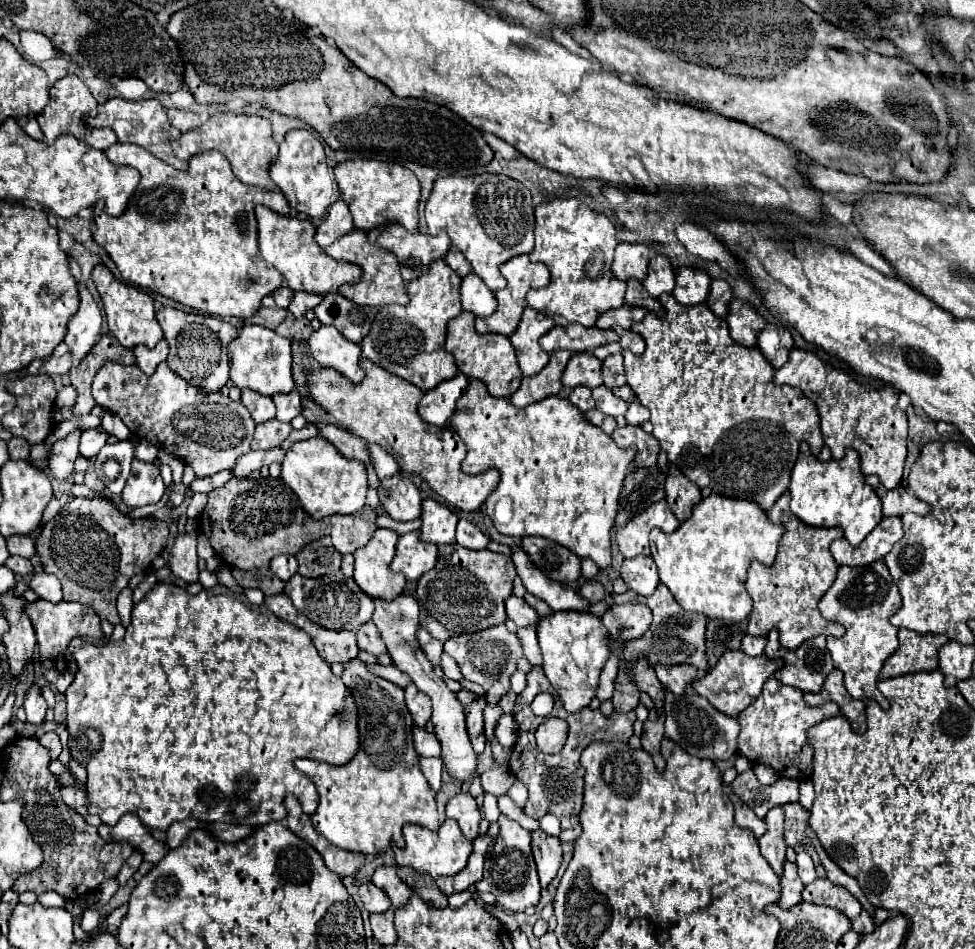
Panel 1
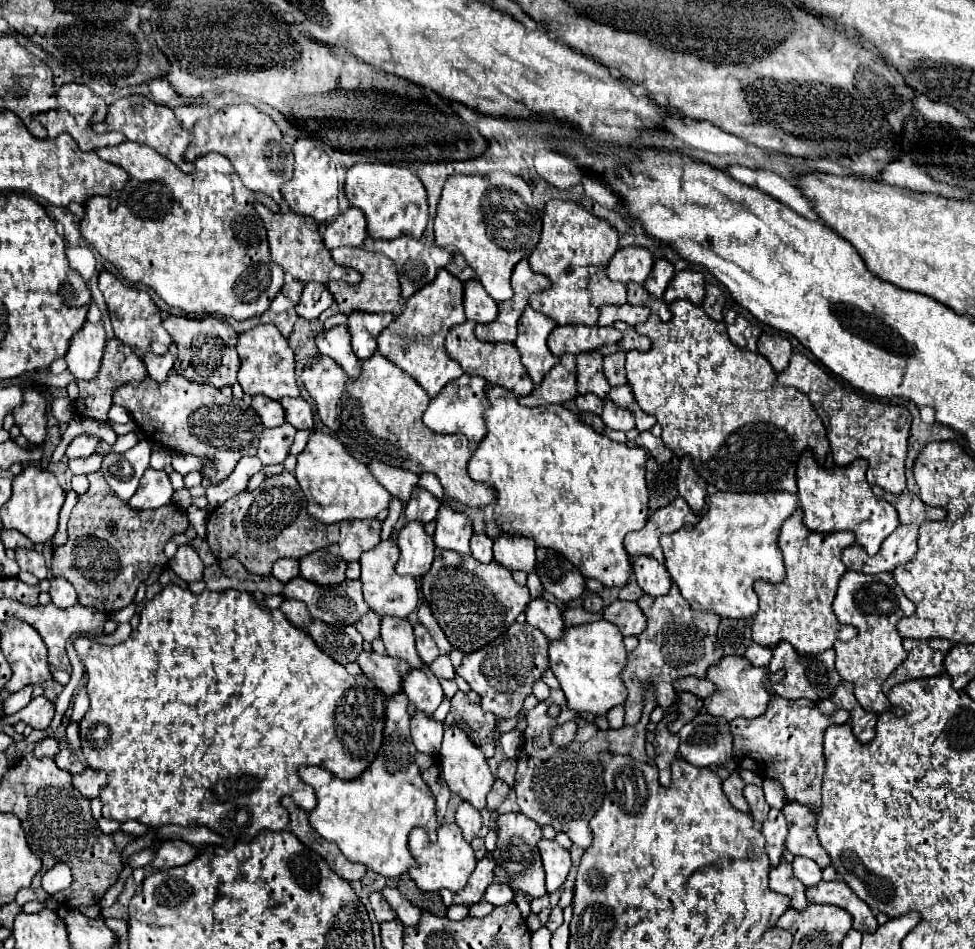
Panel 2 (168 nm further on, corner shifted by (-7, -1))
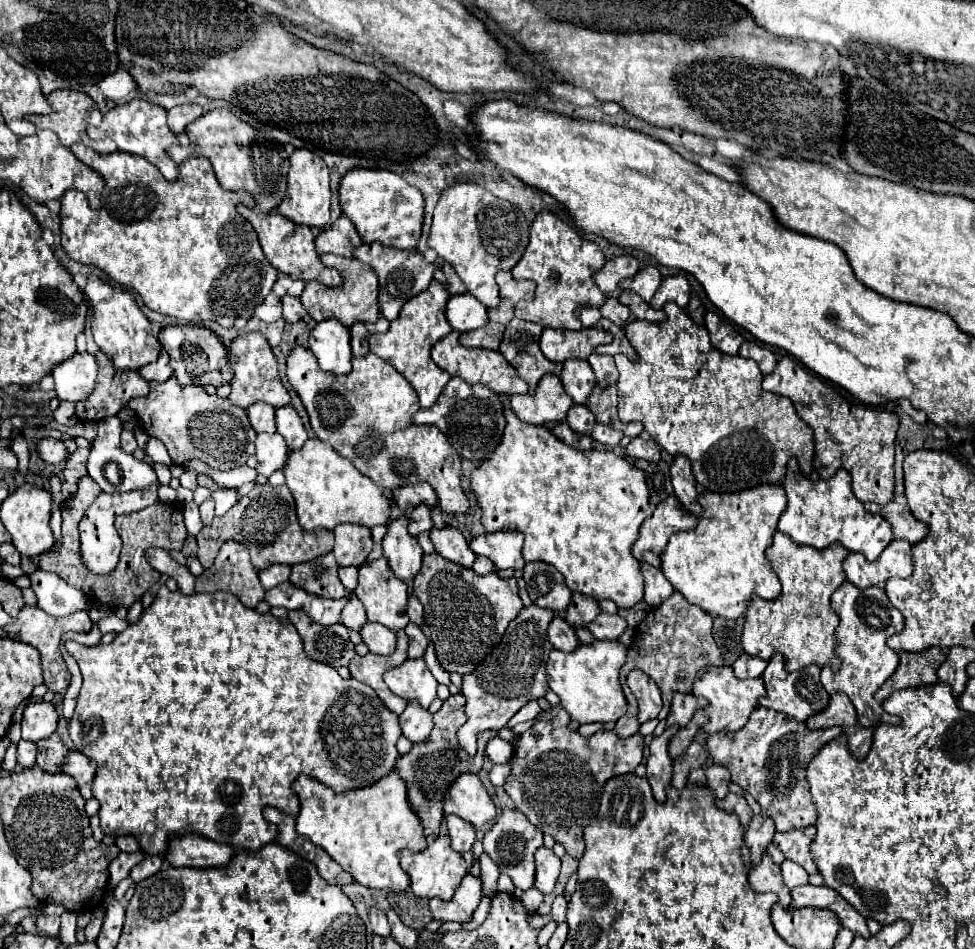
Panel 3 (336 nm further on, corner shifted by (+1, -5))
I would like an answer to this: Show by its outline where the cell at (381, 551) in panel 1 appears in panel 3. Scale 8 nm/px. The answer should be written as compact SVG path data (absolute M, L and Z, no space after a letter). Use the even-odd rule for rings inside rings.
M385 557L359 567L359 585L355 589L355 595L363 601L369 621L381 623L391 631L405 629L405 625L409 623L409 617L407 617L407 583L393 577L393 571L389 569Z

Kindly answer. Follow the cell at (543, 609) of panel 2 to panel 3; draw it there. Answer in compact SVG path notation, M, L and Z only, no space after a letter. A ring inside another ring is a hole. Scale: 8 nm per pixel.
M559 615L555 617L555 621L551 621L547 635L549 635L549 641L553 643L553 647L559 651L575 651L581 645L575 629L569 623L565 623Z

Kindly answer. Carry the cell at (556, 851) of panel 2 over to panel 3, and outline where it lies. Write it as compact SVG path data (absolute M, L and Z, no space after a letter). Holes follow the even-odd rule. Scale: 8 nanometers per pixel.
M541 847L541 849L537 849L537 853L535 853L535 863L537 863L535 887L537 887L541 893L551 893L553 887L555 887L557 875L559 875L559 867L561 867L559 857L557 857L551 849Z

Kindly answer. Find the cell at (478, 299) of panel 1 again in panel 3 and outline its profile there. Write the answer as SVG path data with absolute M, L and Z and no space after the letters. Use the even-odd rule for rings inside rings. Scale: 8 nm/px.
M469 293L453 295L447 301L445 317L455 331L465 333L479 329L487 323L487 307L481 305L477 299L473 299Z

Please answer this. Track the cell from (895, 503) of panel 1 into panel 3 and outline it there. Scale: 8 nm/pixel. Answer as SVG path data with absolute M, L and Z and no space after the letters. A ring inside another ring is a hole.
M891 501L891 503L883 505L883 507L873 505L873 503L865 503L863 507L869 513L879 513L885 521L889 521L891 527L893 527L895 539L905 539L911 545L915 545L915 543L919 543L921 539L927 537L929 527L925 527L923 521L917 521L915 517L911 517L907 505L899 505L899 503Z

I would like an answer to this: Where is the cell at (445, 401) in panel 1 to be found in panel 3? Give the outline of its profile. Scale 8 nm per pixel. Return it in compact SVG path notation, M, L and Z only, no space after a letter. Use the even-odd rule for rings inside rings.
M453 377L441 397L437 399L437 403L429 409L419 409L413 415L413 421L421 421L421 425L435 425L439 427L449 443L453 445L453 449L471 461L485 461L487 455L493 453L493 449L497 449L497 445L501 443L501 435L505 429L505 415L503 415L503 403L501 403L501 395L491 391L485 385L469 385L465 381L461 381L459 377Z

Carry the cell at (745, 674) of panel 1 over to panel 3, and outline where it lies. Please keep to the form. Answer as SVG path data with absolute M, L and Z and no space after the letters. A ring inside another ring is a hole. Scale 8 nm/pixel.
M709 667L709 669L701 669L701 673L697 673L697 679L693 683L693 691L691 691L695 697L703 697L709 701L709 723L703 727L703 731L707 735L713 735L713 733L719 733L719 731L727 731L727 733L735 733L739 731L751 711L757 707L757 701L759 697L765 695L765 685L763 685L763 679L757 677L757 679L737 679L733 675L733 669L731 667Z

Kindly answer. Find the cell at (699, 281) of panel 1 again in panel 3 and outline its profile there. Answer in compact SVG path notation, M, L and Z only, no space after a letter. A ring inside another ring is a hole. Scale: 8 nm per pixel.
M673 275L667 277L661 283L661 289L657 289L657 293L653 295L653 309L663 309L665 303L673 301L675 305L681 305L681 309L689 303L689 281L685 275Z

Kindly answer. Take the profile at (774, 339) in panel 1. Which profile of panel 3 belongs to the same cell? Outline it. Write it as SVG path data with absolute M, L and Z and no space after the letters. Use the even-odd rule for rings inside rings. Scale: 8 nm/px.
M745 341L745 343L741 345L741 349L739 349L739 355L753 359L753 361L759 365L759 369L761 369L763 375L769 375L769 373L775 369L775 365L777 365L775 355L773 355L765 345L761 345L761 343Z

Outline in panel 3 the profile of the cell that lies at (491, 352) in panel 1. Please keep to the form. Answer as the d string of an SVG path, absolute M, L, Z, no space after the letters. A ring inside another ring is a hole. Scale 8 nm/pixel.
M451 331L447 337L443 337L441 341L437 341L431 349L431 359L435 361L437 367L441 367L443 371L451 373L451 377L461 377L469 383L481 383L481 385L489 385L489 389L497 391L497 393L507 393L507 395L515 395L515 393L527 393L527 383L521 381L521 377L517 375L517 371L505 361L505 357L501 357L499 351L487 351L487 349L467 349L459 343L459 333Z

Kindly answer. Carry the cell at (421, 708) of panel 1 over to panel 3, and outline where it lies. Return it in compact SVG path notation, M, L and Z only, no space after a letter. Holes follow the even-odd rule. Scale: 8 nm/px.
M421 657L405 659L399 667L389 669L385 673L385 683L395 695L417 701L425 709L429 709L431 701L437 697L437 681Z

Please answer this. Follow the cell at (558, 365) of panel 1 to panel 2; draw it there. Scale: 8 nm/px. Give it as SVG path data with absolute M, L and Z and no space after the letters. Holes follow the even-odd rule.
M565 353L561 361L549 373L545 373L541 385L537 385L531 395L521 397L519 403L523 407L539 407L549 403L565 403L575 395L575 355Z

